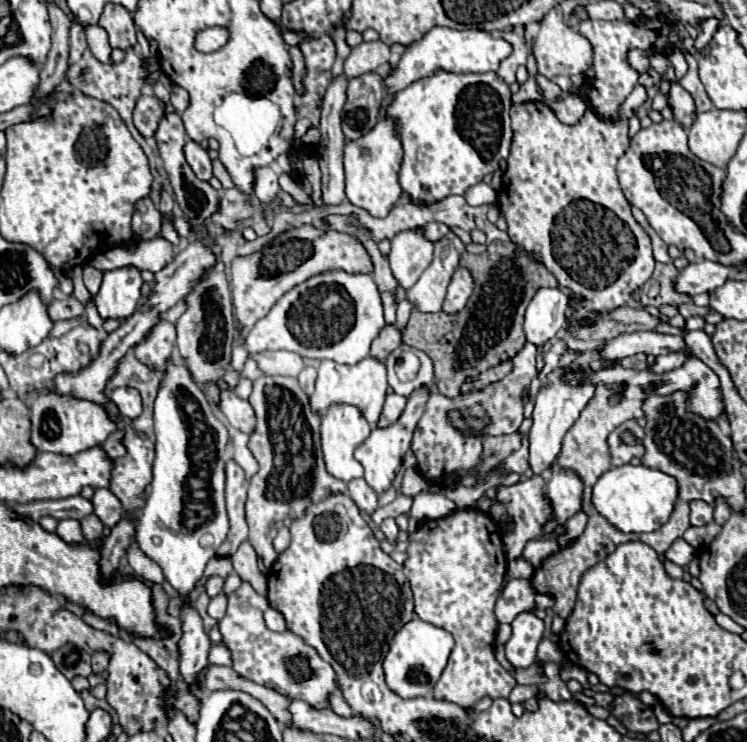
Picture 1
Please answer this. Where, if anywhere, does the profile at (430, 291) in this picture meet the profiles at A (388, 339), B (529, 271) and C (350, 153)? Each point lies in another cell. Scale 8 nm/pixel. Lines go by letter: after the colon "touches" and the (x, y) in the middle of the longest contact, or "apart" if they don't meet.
A: apart
B: touches (425, 312)
C: apart

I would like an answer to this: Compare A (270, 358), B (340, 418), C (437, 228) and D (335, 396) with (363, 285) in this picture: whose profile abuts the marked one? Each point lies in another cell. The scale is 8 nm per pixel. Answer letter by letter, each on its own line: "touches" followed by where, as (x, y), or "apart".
A: touches (280, 349)
B: apart
C: apart
D: touches (344, 363)

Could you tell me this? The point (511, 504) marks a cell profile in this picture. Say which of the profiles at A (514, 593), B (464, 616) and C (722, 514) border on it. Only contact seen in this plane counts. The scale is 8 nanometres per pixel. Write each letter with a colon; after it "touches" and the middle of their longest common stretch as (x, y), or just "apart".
A: apart
B: touches (503, 548)
C: apart

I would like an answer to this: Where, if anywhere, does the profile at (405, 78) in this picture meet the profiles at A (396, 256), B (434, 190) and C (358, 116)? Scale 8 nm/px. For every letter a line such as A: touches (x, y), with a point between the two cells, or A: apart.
A: apart
B: touches (445, 71)
C: touches (382, 85)

